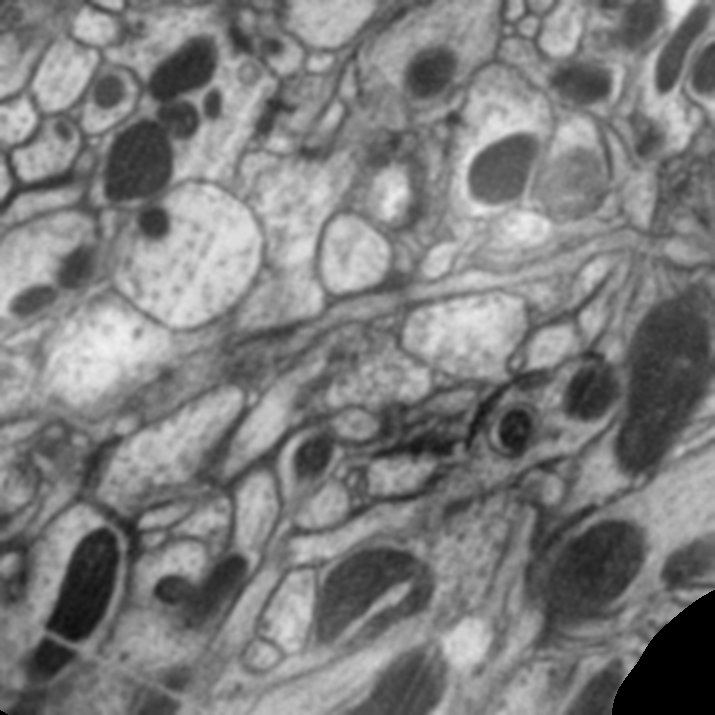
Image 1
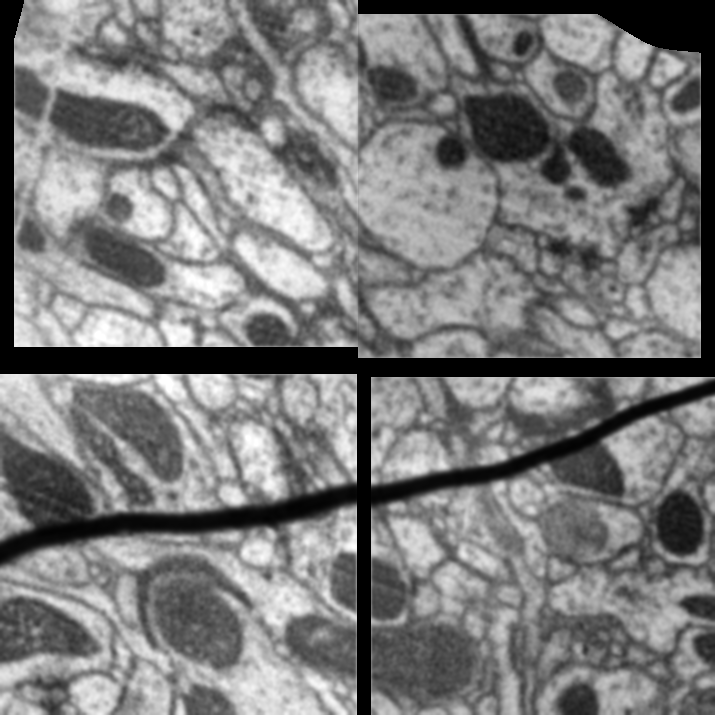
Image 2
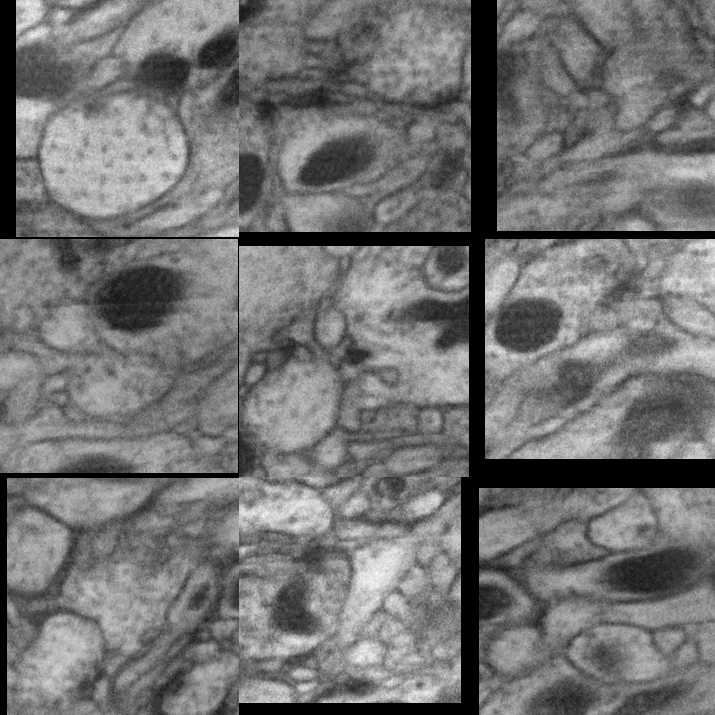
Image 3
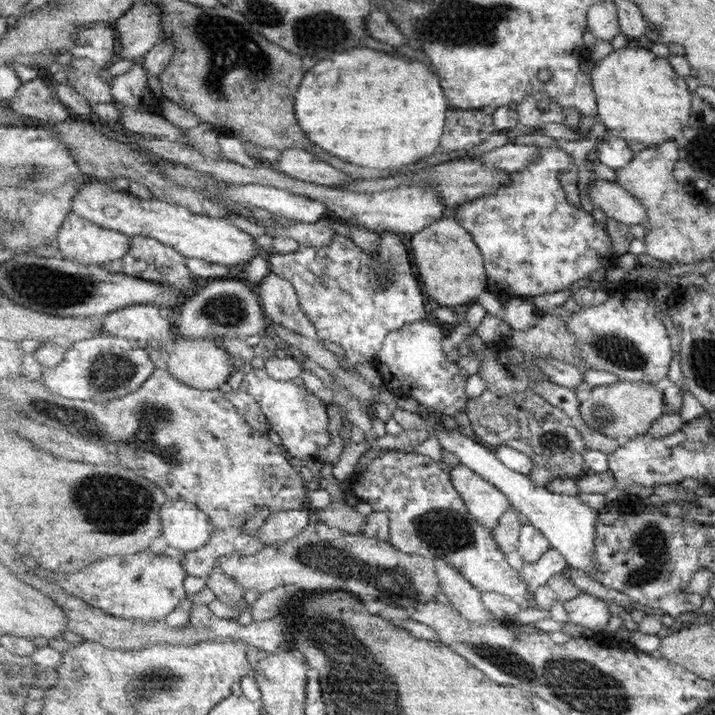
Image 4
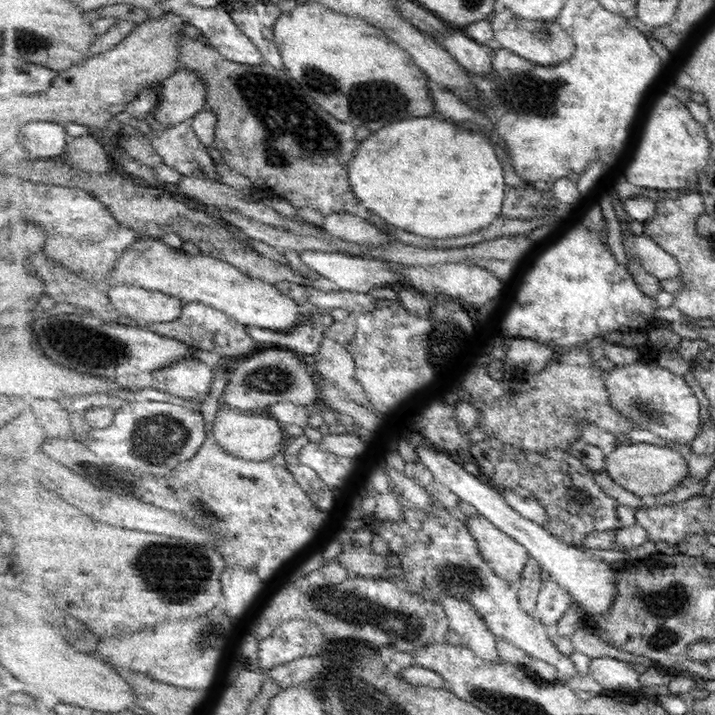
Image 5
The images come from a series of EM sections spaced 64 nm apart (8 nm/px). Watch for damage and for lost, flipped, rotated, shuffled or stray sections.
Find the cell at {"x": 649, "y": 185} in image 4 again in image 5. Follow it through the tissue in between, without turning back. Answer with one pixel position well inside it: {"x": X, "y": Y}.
{"x": 714, "y": 279}

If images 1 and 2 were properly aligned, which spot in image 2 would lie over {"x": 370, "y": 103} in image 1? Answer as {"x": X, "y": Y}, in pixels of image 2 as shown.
{"x": 605, "y": 353}

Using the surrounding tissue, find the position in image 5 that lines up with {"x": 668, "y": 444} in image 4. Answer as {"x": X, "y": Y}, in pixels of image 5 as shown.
{"x": 696, "y": 504}

